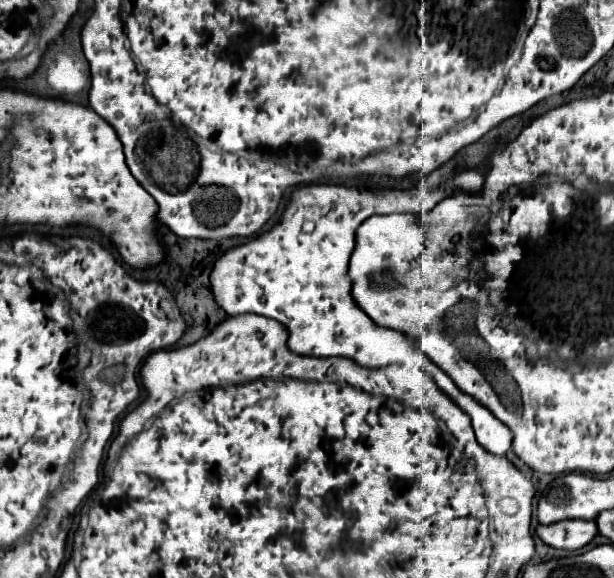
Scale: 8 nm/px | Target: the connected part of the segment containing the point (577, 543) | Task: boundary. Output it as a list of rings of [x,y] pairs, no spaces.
[[[566,519],[552,525],[536,525],[536,535],[554,549],[578,551],[598,533],[595,520]]]

